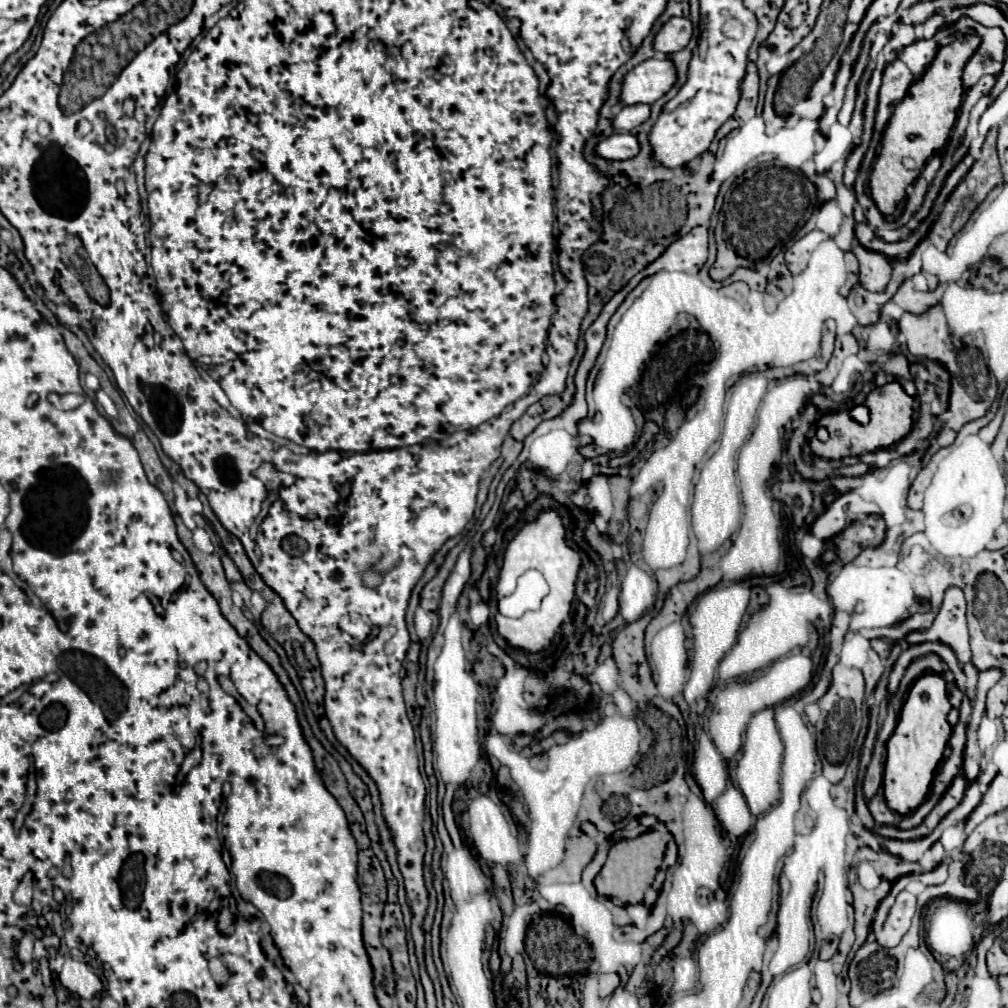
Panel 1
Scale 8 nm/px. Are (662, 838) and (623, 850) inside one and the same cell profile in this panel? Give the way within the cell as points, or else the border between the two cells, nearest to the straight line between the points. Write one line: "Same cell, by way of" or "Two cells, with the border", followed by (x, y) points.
Same cell, by way of (642, 850)

